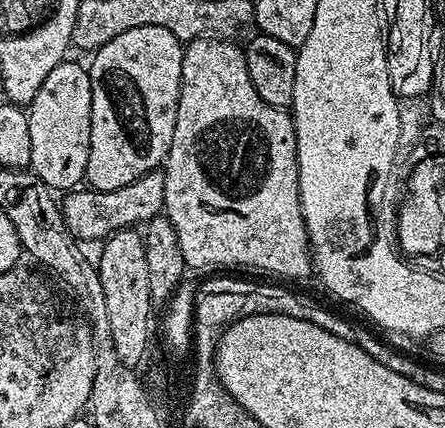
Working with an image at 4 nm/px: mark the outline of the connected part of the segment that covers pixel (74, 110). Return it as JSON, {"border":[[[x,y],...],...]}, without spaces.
{"border":[[[64,59],[49,71],[45,83],[37,87],[37,95],[33,95],[31,104],[26,106],[33,150],[29,168],[53,191],[74,190],[86,178],[89,163],[91,75],[86,64],[78,65],[71,60]]]}

